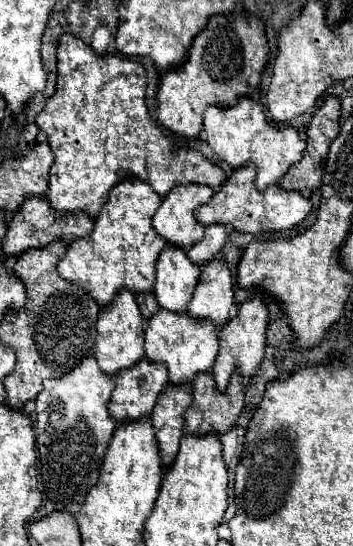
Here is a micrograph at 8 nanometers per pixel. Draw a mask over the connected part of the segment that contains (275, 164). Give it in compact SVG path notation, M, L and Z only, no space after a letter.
M242 97L238 105L220 109L210 105L204 111L204 137L210 149L232 169L238 169L246 163L254 163L258 167L256 187L262 191L270 185L278 185L278 181L286 175L286 171L294 165L294 161L300 161L306 151L306 141L302 141L302 135L298 129L282 125L278 129L276 125L268 123L264 109L260 103Z

